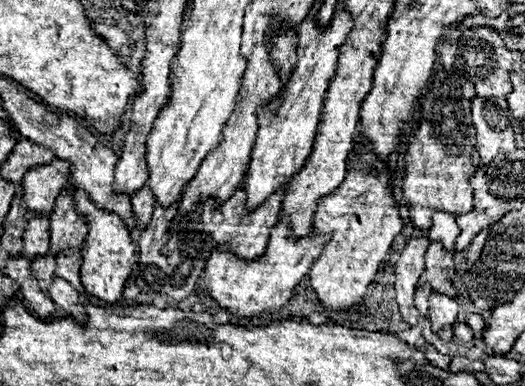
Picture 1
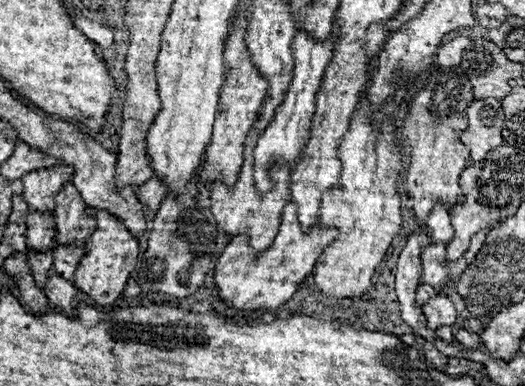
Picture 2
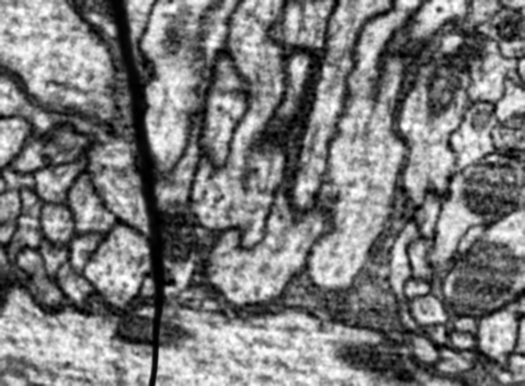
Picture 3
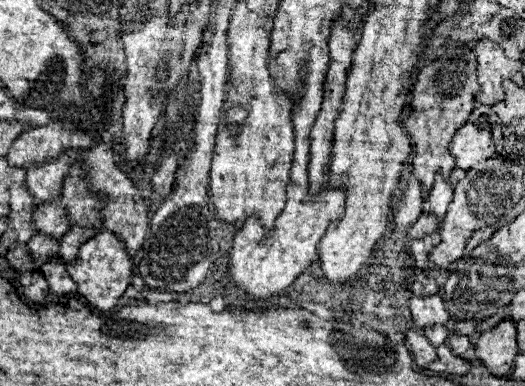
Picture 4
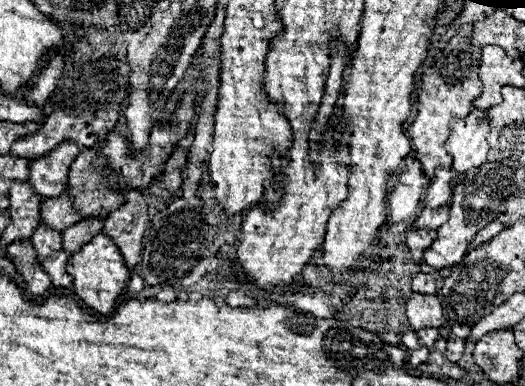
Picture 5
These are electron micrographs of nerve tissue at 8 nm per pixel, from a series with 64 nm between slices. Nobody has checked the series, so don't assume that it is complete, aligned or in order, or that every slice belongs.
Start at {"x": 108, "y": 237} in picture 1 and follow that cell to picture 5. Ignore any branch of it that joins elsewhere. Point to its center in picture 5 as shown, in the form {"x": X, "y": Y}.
{"x": 100, "y": 274}

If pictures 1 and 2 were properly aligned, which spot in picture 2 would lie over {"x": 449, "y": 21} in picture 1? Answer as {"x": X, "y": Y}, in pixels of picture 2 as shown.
{"x": 451, "y": 31}

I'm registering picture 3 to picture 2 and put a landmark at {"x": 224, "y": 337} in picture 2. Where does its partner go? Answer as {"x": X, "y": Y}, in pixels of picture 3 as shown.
{"x": 220, "y": 334}

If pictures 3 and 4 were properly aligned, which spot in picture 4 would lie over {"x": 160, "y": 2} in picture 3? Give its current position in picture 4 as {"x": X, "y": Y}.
{"x": 176, "y": 1}

